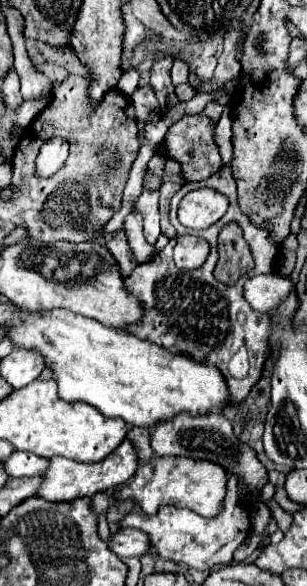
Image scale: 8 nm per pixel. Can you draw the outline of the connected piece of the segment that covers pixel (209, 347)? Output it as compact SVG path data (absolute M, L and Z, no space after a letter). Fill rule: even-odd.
M230 166L222 167L218 173L214 173L212 177L208 177L204 181L184 183L180 187L180 191L172 197L170 223L174 225L178 235L198 235L210 243L210 255L208 255L206 263L192 271L178 269L172 261L172 247L174 247L176 239L170 239L168 245L160 253L156 253L150 261L140 263L126 277L126 285L136 297L142 299L142 305L146 305L146 321L142 325L138 325L138 329L128 329L128 331L140 339L148 339L156 345L162 345L164 349L170 349L176 353L190 353L190 357L194 357L198 361L212 361L214 365L218 365L218 369L222 369L222 375L226 377L226 381L230 385L230 395L234 397L234 405L238 405L240 401L244 401L248 397L252 387L262 379L264 365L266 365L268 357L272 355L272 347L270 347L272 319L270 319L270 315L258 313L250 307L250 303L244 299L244 285L242 285L244 281L242 279L236 281L234 285L224 285L214 279L212 271L218 261L216 239L218 239L222 225L240 219L238 223L244 229L244 239L248 241L254 261L256 261L256 267L246 275L246 279L260 275L260 273L276 273L278 261L282 257L282 247L274 237L270 237L272 233L268 229L260 227L256 223L250 223L250 219L238 209L238 203L234 201L234 197L236 197L236 183L234 183ZM198 187L212 187L230 197L230 207L228 207L226 215L220 221L216 221L214 225L210 225L208 229L188 229L176 217L180 199L188 191L198 189ZM242 349L248 353L248 365L236 365L236 373L232 373L230 361Z

